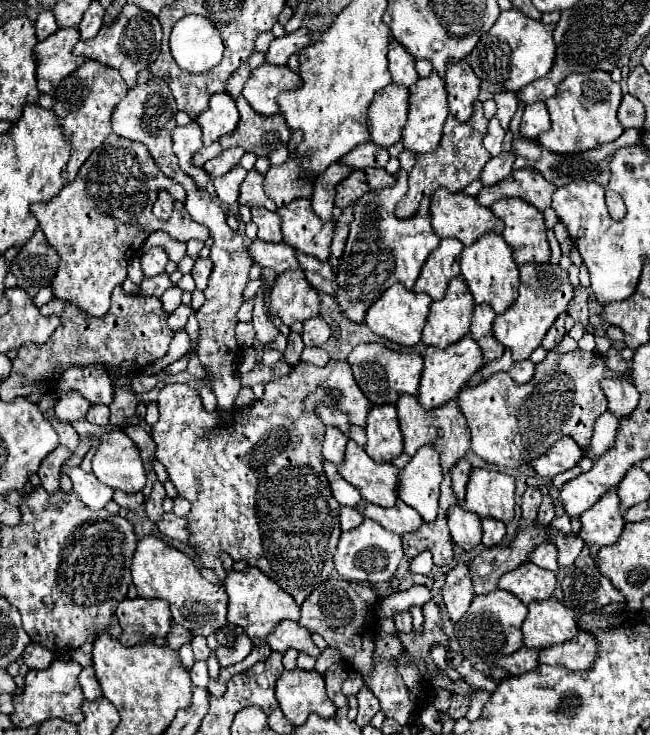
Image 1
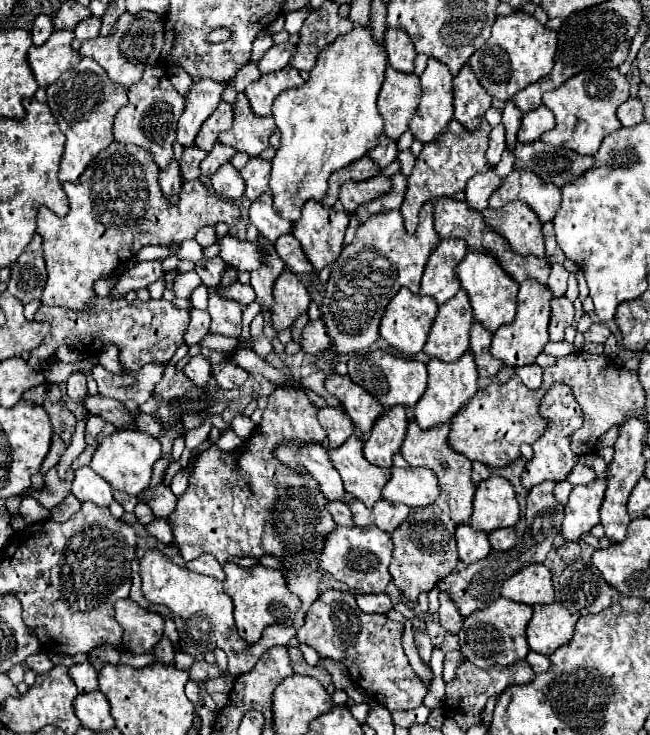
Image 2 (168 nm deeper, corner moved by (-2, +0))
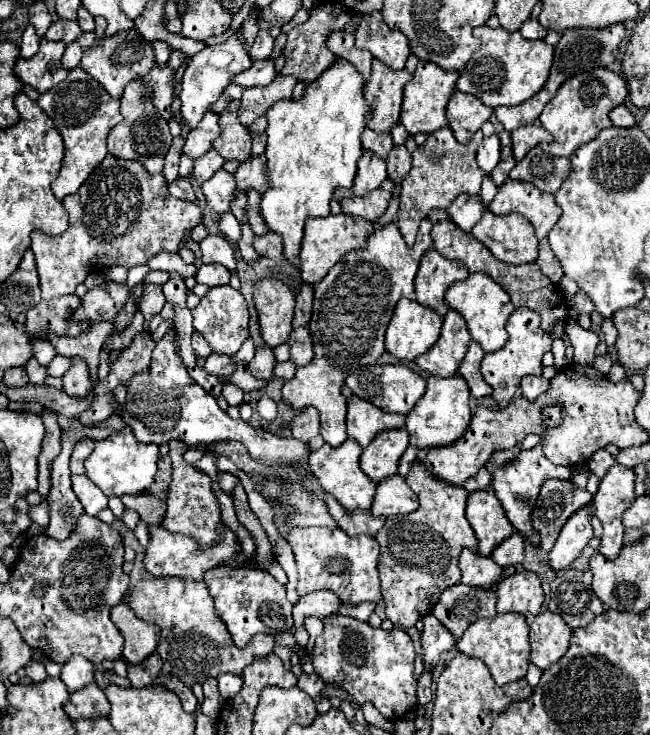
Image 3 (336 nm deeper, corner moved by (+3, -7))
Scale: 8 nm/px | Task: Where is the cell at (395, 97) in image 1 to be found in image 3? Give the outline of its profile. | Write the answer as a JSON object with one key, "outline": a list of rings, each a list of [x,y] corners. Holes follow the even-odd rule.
{"outline":[[[372,61],[372,77],[364,87],[364,99],[370,105],[368,127],[388,133],[400,117],[402,89],[412,75],[406,69],[392,71],[382,61]]]}

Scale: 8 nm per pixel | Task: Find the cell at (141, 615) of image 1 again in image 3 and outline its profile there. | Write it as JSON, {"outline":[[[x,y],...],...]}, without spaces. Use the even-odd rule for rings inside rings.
{"outline":[[[128,603],[114,605],[110,617],[118,631],[124,635],[124,641],[128,639],[128,663],[140,663],[156,651],[160,641],[160,627],[138,619]]]}

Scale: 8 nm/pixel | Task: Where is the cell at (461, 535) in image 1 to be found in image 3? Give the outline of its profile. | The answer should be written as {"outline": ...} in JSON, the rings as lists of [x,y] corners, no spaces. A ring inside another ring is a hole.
{"outline":[[[464,549],[460,555],[460,569],[462,569],[460,583],[476,589],[492,589],[502,577],[502,569],[490,557],[482,557],[468,549]]]}

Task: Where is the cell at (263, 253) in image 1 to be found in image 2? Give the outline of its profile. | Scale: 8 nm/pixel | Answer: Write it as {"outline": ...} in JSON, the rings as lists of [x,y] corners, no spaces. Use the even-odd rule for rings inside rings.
{"outline":[[[227,234],[225,238],[221,238],[219,242],[221,252],[219,256],[229,264],[235,266],[237,270],[247,270],[253,272],[263,264],[263,248],[259,242],[247,242],[247,240],[239,240],[231,234]]]}

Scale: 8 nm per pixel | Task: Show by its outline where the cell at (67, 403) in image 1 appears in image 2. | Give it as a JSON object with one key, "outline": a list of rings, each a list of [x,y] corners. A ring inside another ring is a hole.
{"outline":[[[73,372],[73,374],[69,376],[69,380],[67,380],[67,396],[69,396],[73,402],[77,402],[77,404],[83,406],[85,398],[87,398],[87,380],[85,380],[85,374]]]}

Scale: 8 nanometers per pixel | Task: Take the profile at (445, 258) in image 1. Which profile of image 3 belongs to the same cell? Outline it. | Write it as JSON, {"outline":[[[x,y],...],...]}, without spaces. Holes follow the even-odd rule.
{"outline":[[[430,249],[422,255],[416,275],[416,301],[444,317],[448,311],[448,307],[444,307],[444,295],[448,287],[454,281],[464,281],[466,277],[466,267],[458,265],[456,261],[444,259],[436,249]]]}

